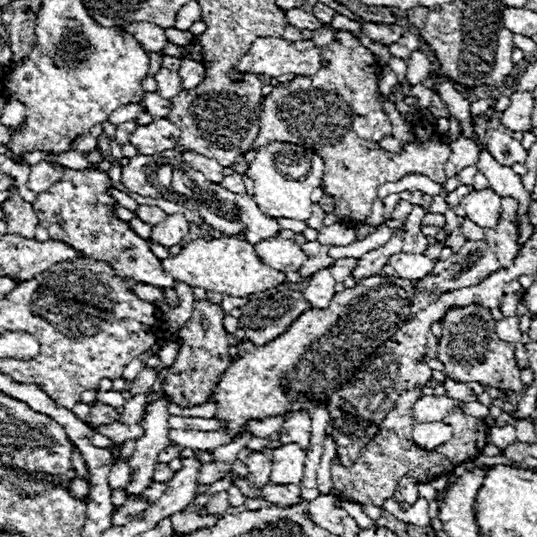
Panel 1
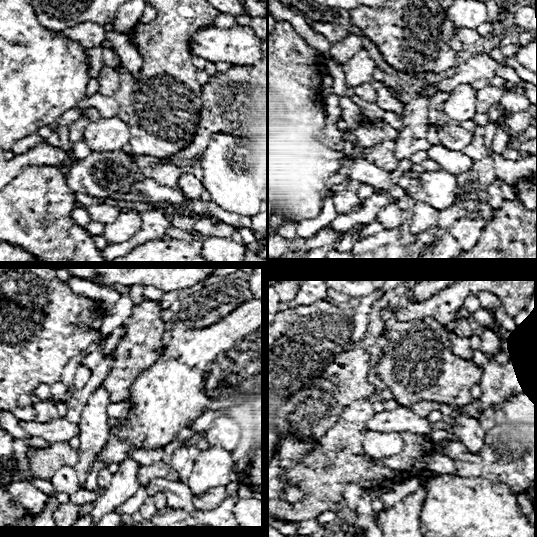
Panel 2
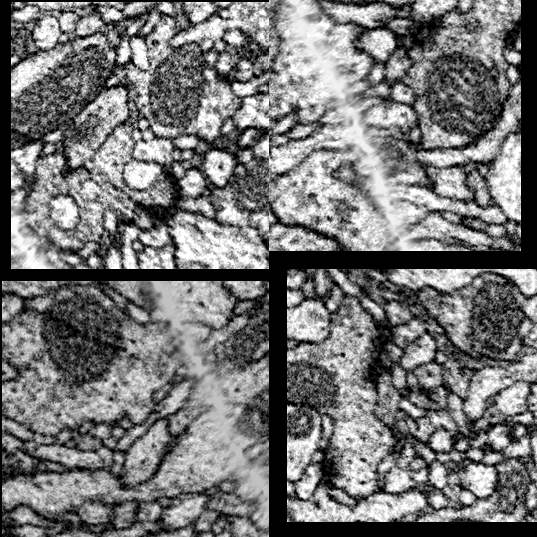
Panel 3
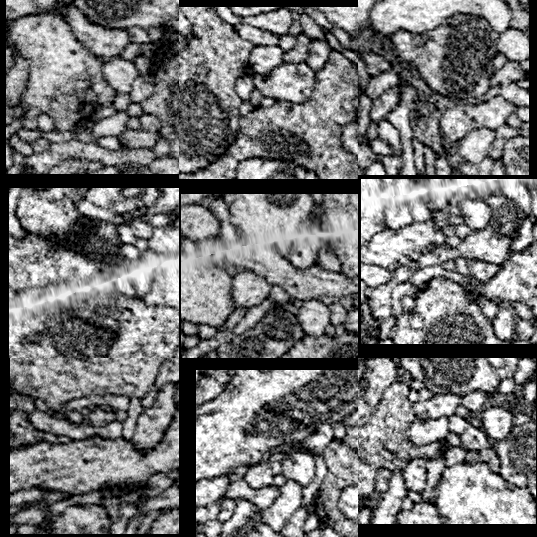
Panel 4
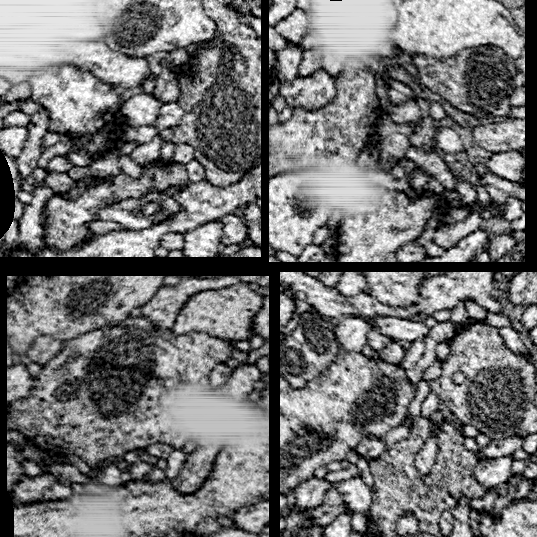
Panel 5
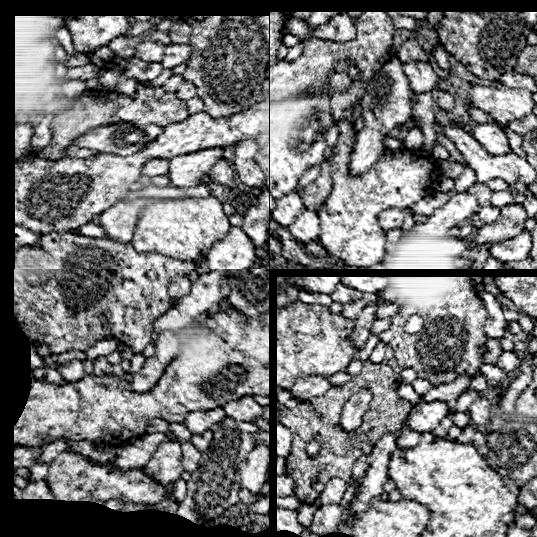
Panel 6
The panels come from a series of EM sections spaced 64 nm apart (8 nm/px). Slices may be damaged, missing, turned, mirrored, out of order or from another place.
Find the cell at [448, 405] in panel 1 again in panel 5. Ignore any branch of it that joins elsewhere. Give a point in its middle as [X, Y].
[497, 448]

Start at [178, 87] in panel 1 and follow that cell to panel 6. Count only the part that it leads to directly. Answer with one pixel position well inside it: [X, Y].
[175, 55]

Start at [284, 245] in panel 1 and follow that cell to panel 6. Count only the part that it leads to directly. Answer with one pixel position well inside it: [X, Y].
[226, 260]

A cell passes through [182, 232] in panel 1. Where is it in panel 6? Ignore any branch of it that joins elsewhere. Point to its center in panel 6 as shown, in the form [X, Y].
[186, 172]

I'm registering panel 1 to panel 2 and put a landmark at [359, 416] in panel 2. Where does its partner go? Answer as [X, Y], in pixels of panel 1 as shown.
[411, 399]

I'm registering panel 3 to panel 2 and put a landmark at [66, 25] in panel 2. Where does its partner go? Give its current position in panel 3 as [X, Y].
[358, 3]

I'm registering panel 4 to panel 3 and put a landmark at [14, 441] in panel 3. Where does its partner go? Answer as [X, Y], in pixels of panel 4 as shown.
[28, 416]

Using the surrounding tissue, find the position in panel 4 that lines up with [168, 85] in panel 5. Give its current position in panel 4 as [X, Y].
[139, 58]

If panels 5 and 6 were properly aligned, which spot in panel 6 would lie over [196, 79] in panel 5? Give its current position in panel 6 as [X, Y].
[212, 26]

